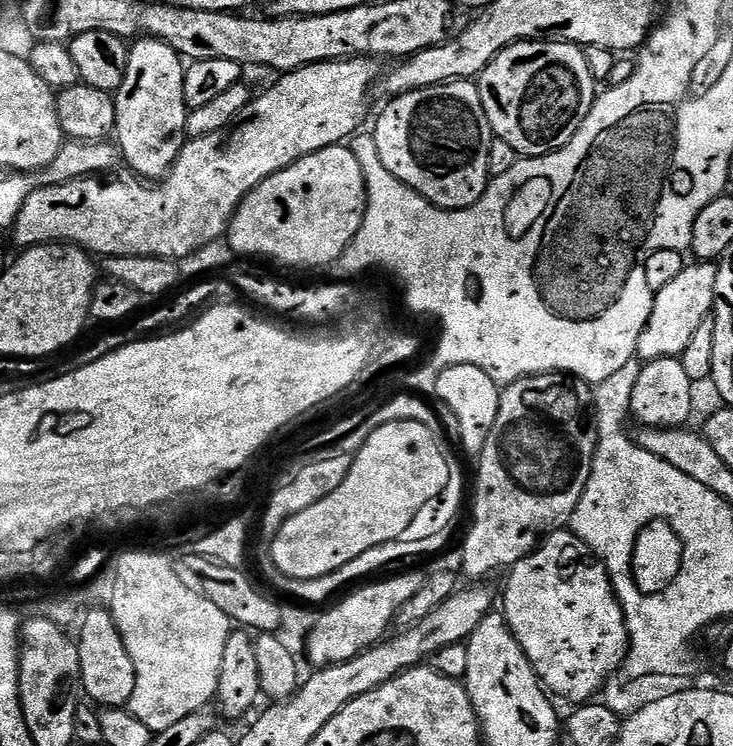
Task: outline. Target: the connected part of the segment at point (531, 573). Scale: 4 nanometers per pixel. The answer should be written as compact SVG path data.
M561 530L552 533L535 552L516 563L507 576L502 615L541 684L553 697L569 700L569 705L591 701L595 697L592 695L595 692L597 695L615 677L612 675L623 669L630 647L624 611L604 563L571 530Z

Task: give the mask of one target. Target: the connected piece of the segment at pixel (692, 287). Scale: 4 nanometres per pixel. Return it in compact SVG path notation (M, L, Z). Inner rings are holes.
M692 262L662 290L655 293L652 302L652 313L638 338L636 356L641 361L661 360L662 358L678 358L690 346L690 338L694 338L694 330L702 326L702 318L712 312L712 304L716 300L716 269L712 262Z

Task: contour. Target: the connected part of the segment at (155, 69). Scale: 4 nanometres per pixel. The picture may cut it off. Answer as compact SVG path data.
M140 38L135 41L129 47L128 61L126 62L126 74L122 78L122 86L114 93L114 99L116 101L116 130L114 133L114 143L117 148L120 149L120 155L125 165L129 164L131 171L135 173L139 179L145 182L159 182L167 176L168 172L172 168L172 164L180 157L180 152L184 149L186 143L186 133L188 130L188 114L189 106L184 100L184 70L186 64L182 59L180 53L175 52L170 46L166 46L166 42L161 40L153 40L151 38Z

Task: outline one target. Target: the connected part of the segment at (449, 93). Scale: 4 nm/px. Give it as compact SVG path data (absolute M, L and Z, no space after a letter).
M471 79L452 80L448 84L435 84L391 97L387 102L389 104L381 110L374 129L382 166L386 166L398 182L410 186L439 208L468 208L478 202L478 198L482 198L488 189L490 177L486 158L490 158L490 146L494 139L479 87Z

